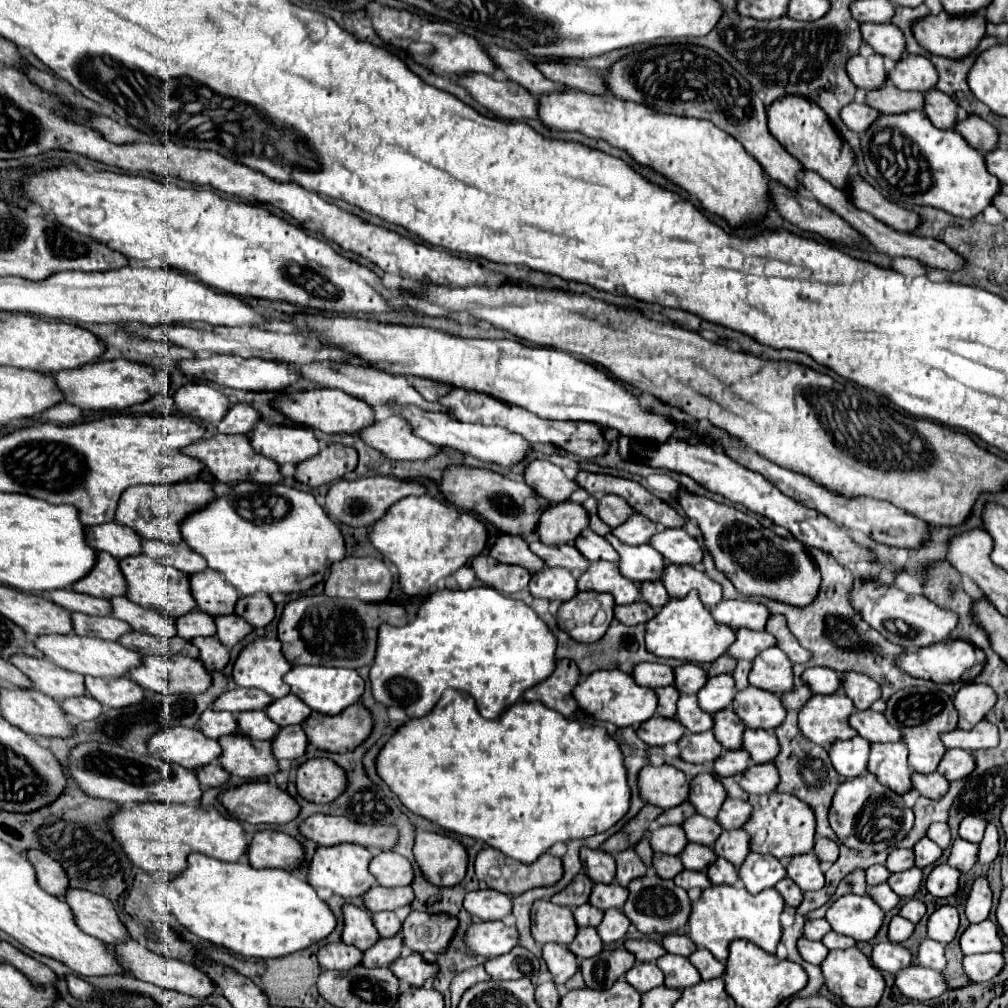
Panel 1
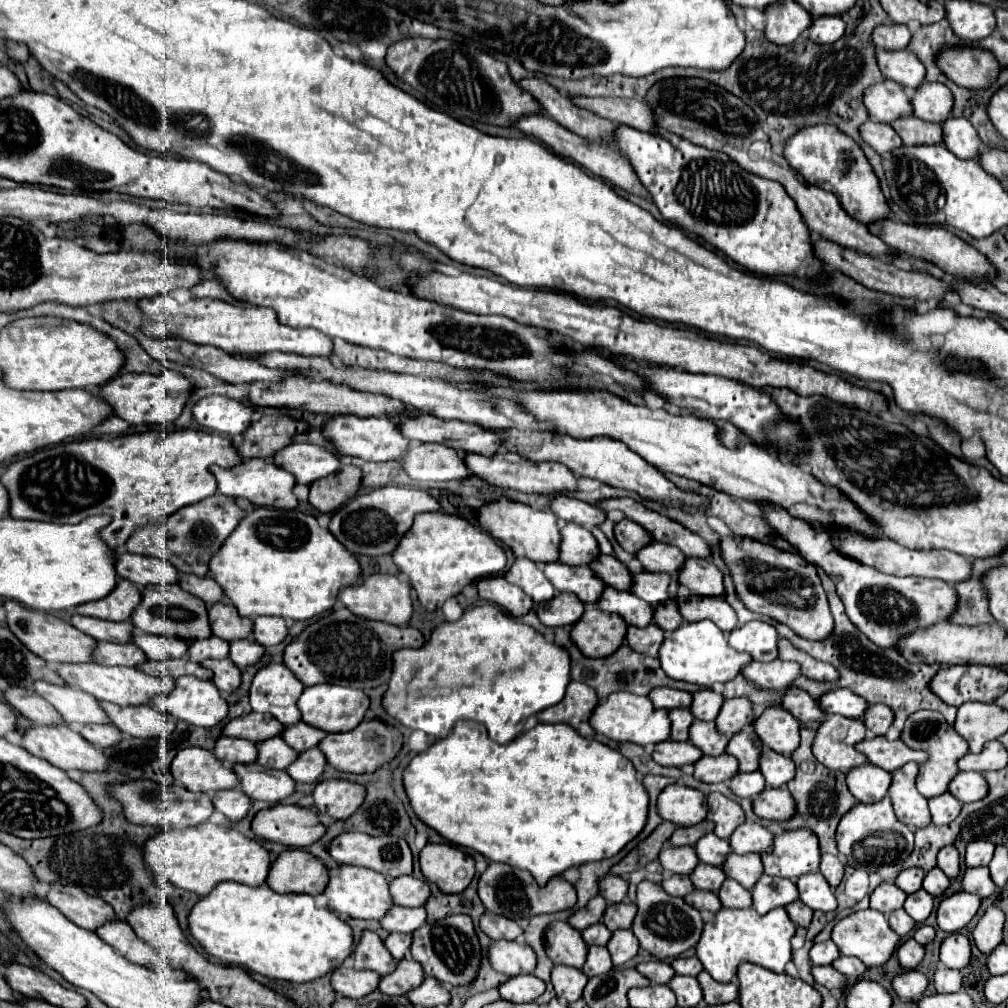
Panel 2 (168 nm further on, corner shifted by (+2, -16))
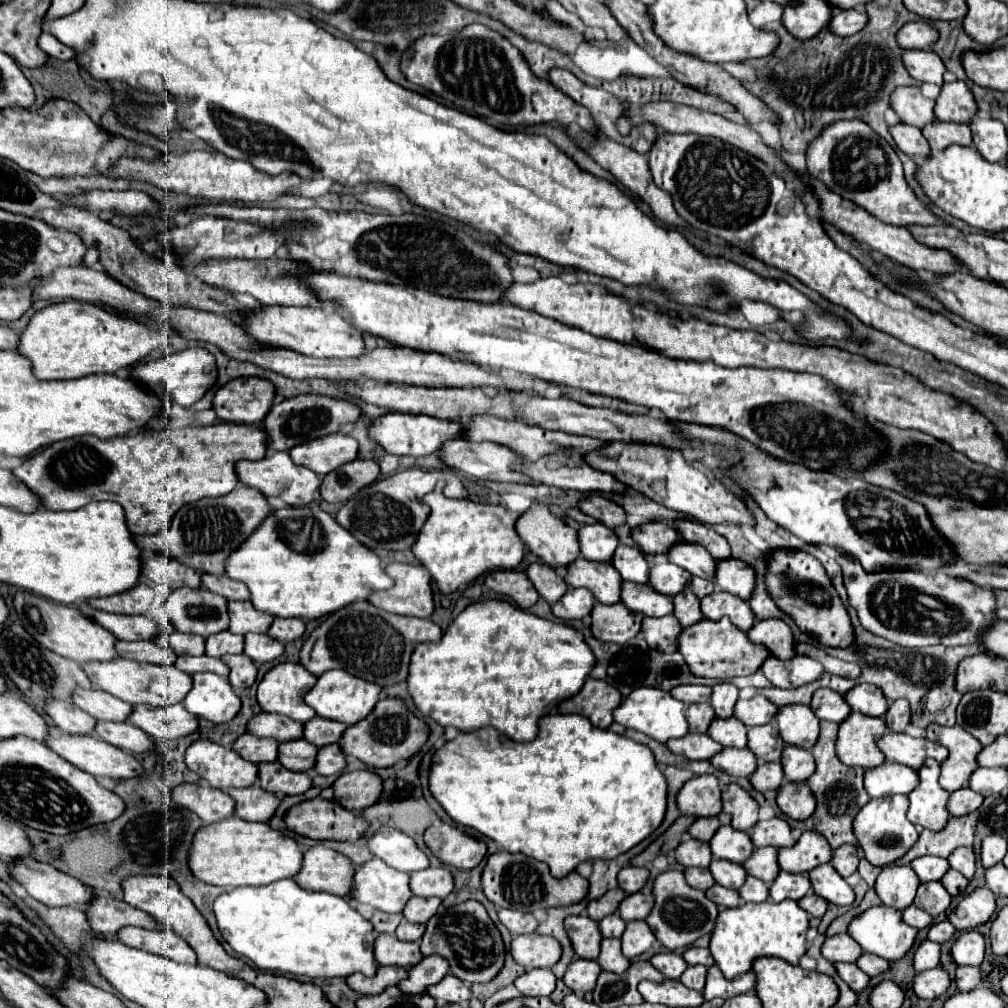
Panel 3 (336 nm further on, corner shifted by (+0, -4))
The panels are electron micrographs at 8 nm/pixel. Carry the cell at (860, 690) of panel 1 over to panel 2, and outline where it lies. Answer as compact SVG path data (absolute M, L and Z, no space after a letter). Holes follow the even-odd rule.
M873 704L865 712L865 726L873 736L885 736L893 720L895 720L893 710L883 704Z

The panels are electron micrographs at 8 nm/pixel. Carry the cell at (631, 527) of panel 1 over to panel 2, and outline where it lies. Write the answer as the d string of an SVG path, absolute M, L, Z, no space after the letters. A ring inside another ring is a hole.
M651 542L645 550L637 552L637 558L643 562L645 570L665 572L671 576L677 574L687 560L687 556L677 546L665 542Z

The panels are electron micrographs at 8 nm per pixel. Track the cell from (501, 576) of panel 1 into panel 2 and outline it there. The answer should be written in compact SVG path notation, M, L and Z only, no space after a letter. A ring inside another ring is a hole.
M491 576L477 582L479 596L487 602L499 604L511 616L525 616L533 608L533 600L517 586L509 584L503 576Z

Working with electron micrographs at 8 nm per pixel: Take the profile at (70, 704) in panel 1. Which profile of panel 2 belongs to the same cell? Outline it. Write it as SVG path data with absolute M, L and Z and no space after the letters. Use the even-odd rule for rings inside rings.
M89 724L89 726L83 726L79 730L79 734L91 742L93 746L97 748L111 748L111 746L117 746L123 738L123 734L113 726L113 724L105 724L105 726L97 726L97 724Z

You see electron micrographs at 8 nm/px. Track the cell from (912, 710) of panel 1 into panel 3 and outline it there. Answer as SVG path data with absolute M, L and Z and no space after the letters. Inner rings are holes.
M929 724L927 726L927 740L939 742L949 750L947 760L941 762L941 774L939 774L939 786L947 792L959 790L967 784L969 774L977 768L977 752L983 748L977 738L973 738L967 730L961 726L939 726Z

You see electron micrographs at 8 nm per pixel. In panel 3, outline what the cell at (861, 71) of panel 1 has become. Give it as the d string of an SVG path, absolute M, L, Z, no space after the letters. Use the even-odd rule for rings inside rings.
M899 86L895 94L891 94L891 108L897 116L911 126L923 128L927 122L933 122L935 100L929 100L921 94L919 86Z

